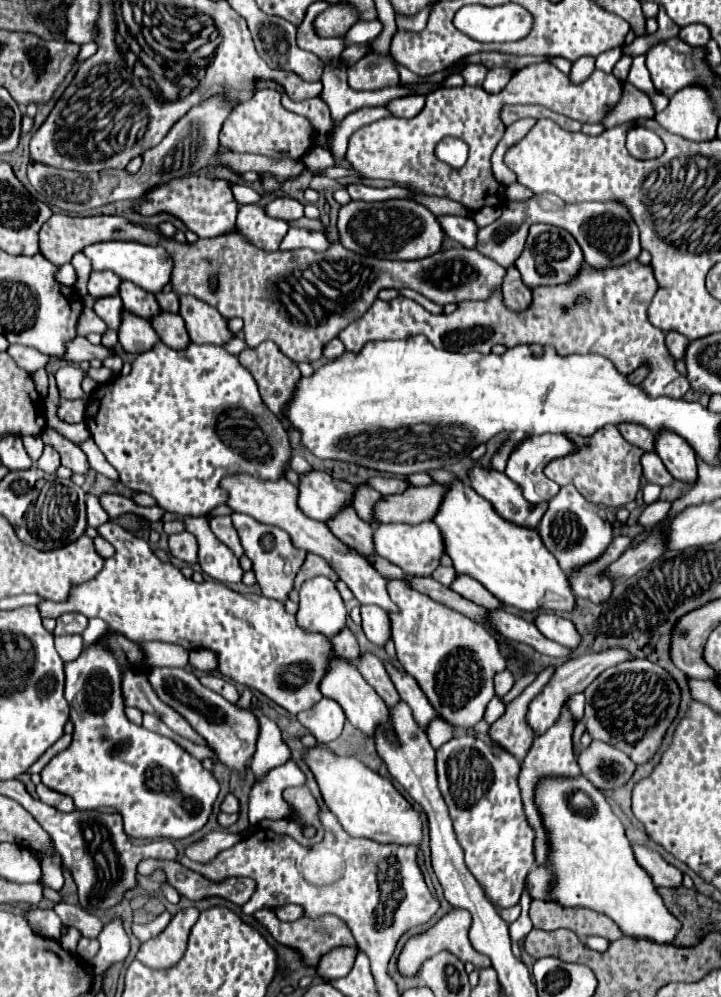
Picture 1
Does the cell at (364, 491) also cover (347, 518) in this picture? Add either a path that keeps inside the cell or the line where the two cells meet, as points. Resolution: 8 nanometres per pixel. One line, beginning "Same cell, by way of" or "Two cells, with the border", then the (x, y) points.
Two cells, with the border (351, 503), (352, 508), (356, 509), (356, 512), (360, 515), (360, 518), (363, 518), (365, 521), (368, 521), (371, 525), (374, 525)

